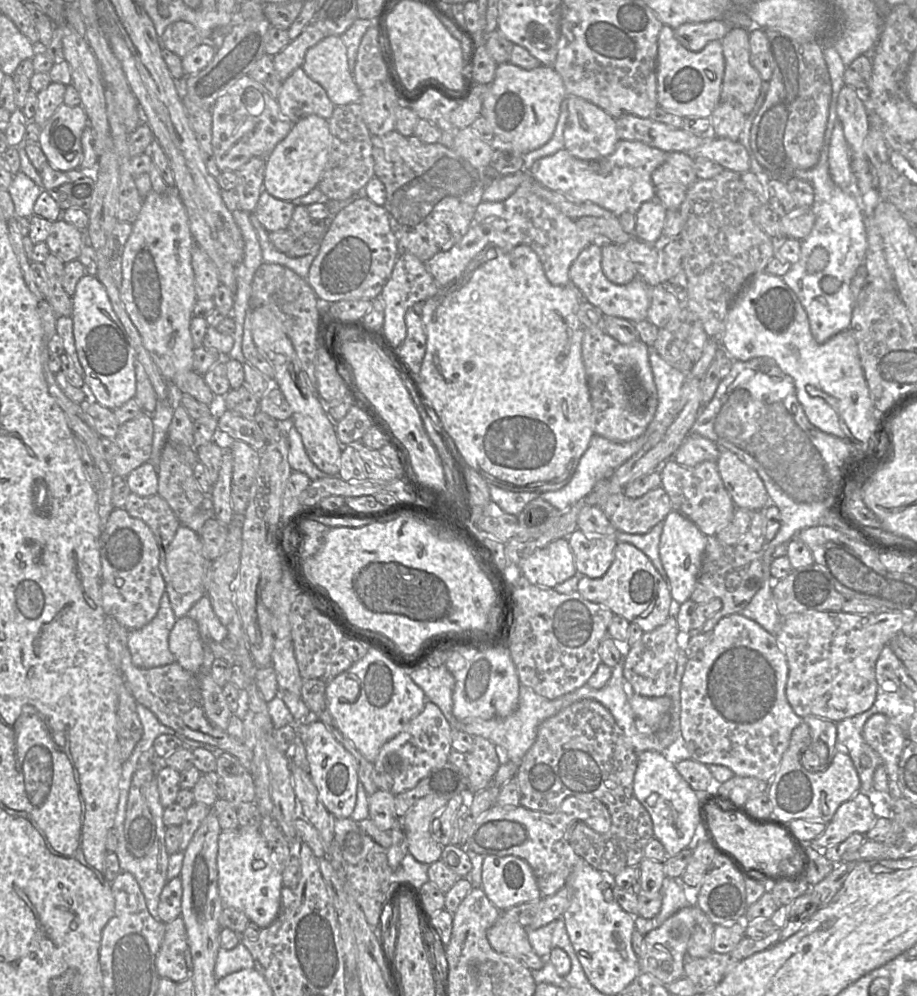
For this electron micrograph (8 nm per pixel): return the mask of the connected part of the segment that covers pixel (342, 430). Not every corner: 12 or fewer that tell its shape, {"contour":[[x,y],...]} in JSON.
{"contour":[[354,404],[335,425],[342,446],[360,443],[374,425],[369,405]]}

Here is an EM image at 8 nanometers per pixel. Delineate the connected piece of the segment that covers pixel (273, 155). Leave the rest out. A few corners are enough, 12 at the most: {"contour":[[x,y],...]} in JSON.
{"contour":[[327,119],[296,121],[265,159],[264,191],[298,201],[317,187]]}

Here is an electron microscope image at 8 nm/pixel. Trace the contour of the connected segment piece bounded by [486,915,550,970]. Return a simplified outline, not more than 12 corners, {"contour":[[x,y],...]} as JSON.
{"contour":[[501,915],[486,936],[496,952],[531,970],[550,962],[535,953],[526,927]]}

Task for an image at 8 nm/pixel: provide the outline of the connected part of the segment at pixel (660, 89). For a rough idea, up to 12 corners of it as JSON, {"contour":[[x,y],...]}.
{"contour":[[666,25],[658,106],[709,118],[721,101],[722,41],[692,52]]}

